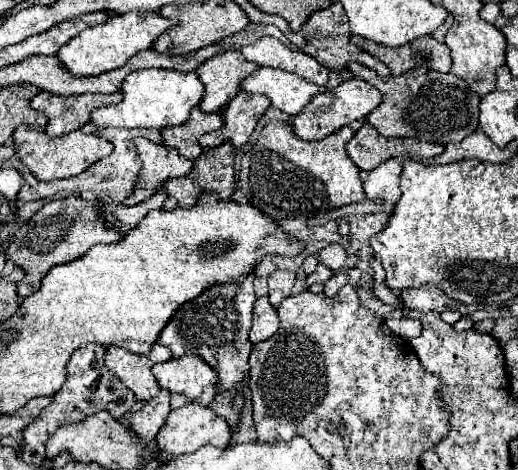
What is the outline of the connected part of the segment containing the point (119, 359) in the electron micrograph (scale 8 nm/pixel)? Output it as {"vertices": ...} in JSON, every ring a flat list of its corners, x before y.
{"vertices":[[155,344,151,348,151,354,147,356,131,354,125,348,109,346,105,364,137,396,137,400,149,400,159,392,159,384,151,372,151,366,157,362,167,362,171,358,171,350,163,344]]}

